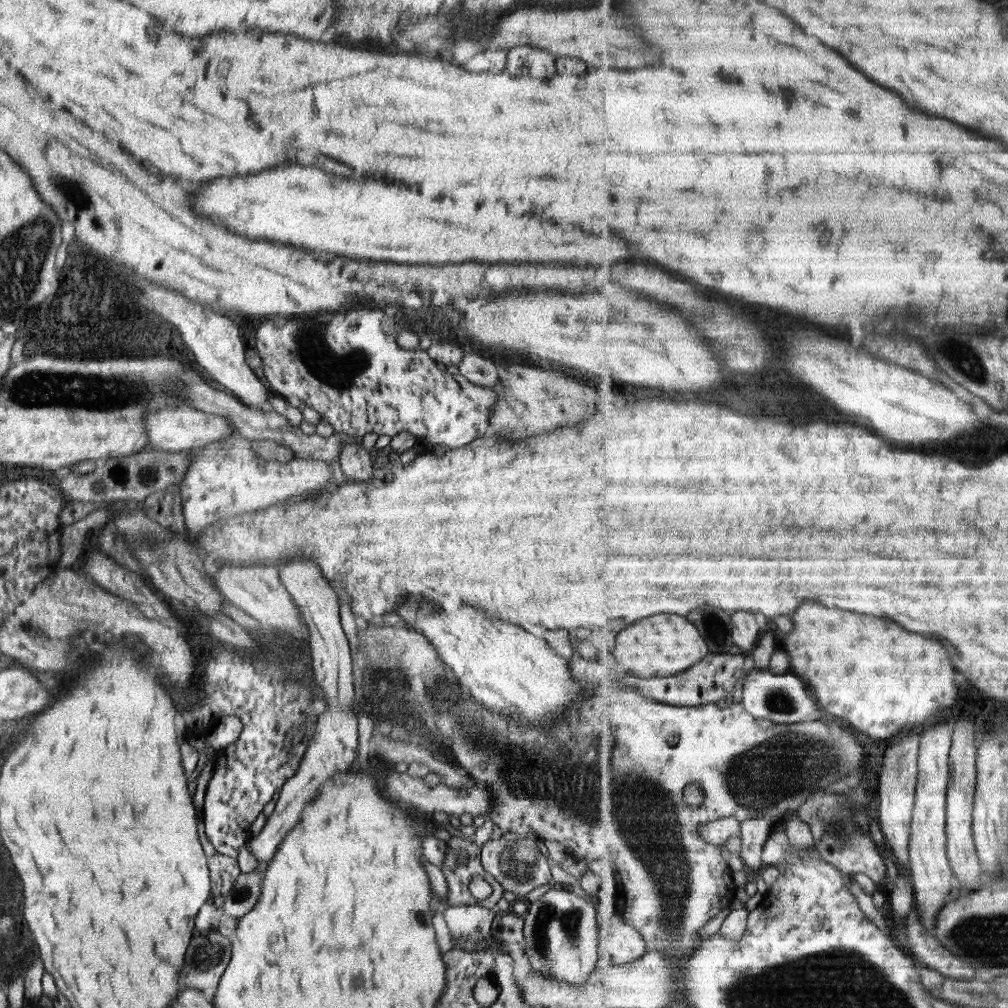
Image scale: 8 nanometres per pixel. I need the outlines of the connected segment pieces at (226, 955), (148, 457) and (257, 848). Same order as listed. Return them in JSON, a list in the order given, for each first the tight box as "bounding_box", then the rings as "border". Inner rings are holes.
[{"bounding_box":[180,929,231,1000],"border":[[[224,929],[218,934],[196,936],[184,956],[180,982],[188,988],[201,990],[208,1000],[215,995],[221,976],[231,959],[231,940]]]},{"bounding_box":[60,448,191,504],"border":[[[149,448],[130,456],[110,457],[109,459],[99,462],[96,469],[89,473],[80,474],[71,472],[66,478],[61,480],[60,488],[62,488],[69,500],[103,503],[108,500],[117,500],[122,504],[131,500],[137,500],[141,503],[153,492],[173,488],[178,485],[178,482],[183,479],[189,467],[190,459],[191,456],[189,456],[189,452],[166,452]]]},{"bounding_box":[247,558,358,861],"border":[[[292,558],[280,564],[280,580],[291,594],[292,600],[299,607],[312,651],[313,676],[318,690],[322,691],[326,703],[325,712],[318,714],[314,736],[309,739],[306,756],[299,764],[296,774],[282,787],[275,809],[266,819],[261,832],[247,841],[247,848],[258,861],[272,860],[278,845],[287,832],[298,824],[302,812],[308,814],[308,802],[318,794],[318,788],[340,772],[346,772],[358,755],[358,720],[355,710],[354,676],[352,676],[352,654],[346,634],[340,625],[338,616],[338,596],[330,588],[328,580],[308,558]]]}]

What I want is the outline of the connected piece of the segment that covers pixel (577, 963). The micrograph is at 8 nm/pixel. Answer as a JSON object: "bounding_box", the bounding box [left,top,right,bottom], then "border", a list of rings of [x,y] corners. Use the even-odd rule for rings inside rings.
{"bounding_box":[523,886,603,984],"border":[[[555,886],[545,892],[538,900],[528,904],[528,912],[523,916],[523,932],[526,944],[523,952],[534,971],[545,978],[555,978],[560,982],[571,982],[571,984],[583,984],[588,980],[592,971],[597,967],[599,959],[603,954],[597,951],[597,913],[599,909],[588,900],[586,889],[572,889]]]}

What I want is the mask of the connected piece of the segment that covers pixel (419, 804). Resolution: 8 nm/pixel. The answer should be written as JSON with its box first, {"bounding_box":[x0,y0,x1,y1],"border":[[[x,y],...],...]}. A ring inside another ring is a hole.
{"bounding_box":[384,771,492,818],"border":[[[395,771],[393,774],[388,775],[384,780],[384,794],[392,801],[408,802],[412,806],[416,806],[420,811],[424,812],[447,812],[448,815],[455,814],[460,817],[462,814],[470,813],[473,816],[483,816],[484,818],[489,815],[491,811],[492,793],[488,789],[488,785],[484,782],[475,782],[474,786],[464,789],[449,788],[445,784],[439,783],[434,788],[429,788],[423,779],[417,779],[410,776],[408,773],[398,773]]]}

